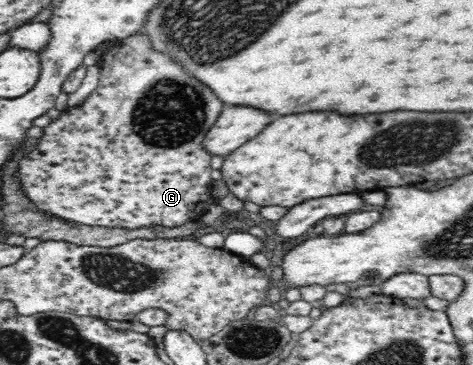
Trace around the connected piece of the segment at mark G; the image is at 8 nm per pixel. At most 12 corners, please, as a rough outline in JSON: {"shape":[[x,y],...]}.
{"shape":[[148,39],[18,163],[33,209],[177,228],[224,105]]}

